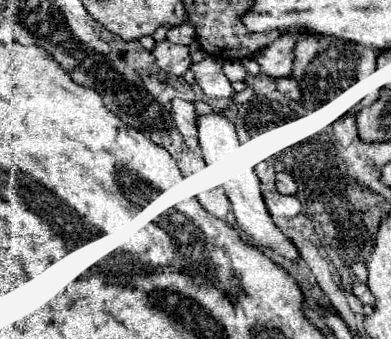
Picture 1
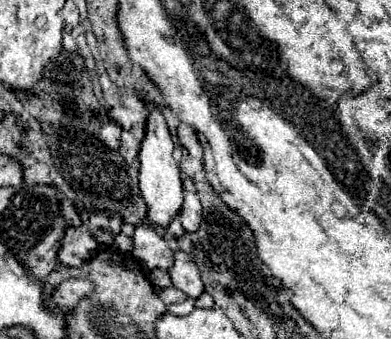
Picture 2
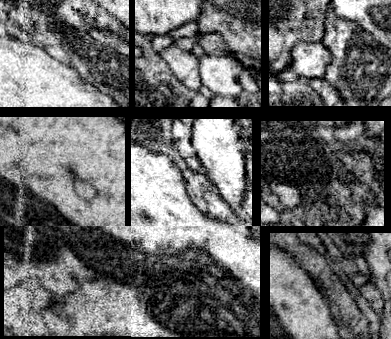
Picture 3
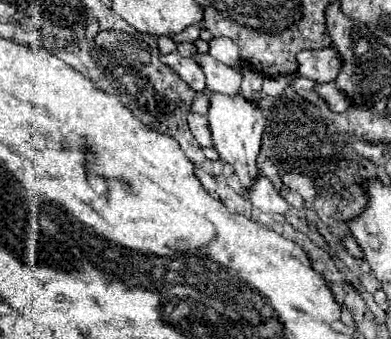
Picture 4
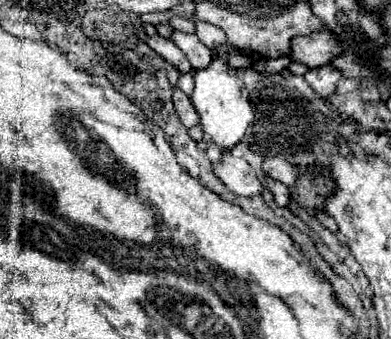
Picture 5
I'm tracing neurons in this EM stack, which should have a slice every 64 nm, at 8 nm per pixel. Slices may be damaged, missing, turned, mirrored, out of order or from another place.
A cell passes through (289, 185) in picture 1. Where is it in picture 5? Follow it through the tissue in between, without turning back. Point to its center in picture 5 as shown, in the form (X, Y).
(278, 170)

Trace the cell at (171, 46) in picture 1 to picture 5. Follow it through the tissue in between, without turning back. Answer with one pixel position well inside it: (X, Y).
(167, 50)

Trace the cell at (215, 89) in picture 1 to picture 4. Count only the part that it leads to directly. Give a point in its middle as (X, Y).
(226, 80)

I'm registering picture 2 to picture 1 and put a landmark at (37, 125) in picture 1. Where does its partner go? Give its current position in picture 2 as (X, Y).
(330, 245)

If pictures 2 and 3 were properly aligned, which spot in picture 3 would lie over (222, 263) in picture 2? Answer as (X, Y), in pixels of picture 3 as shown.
(155, 86)

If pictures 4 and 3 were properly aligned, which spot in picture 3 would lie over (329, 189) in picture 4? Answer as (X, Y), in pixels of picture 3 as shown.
(313, 196)

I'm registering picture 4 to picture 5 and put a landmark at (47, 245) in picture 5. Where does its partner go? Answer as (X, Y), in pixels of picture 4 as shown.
(64, 264)

